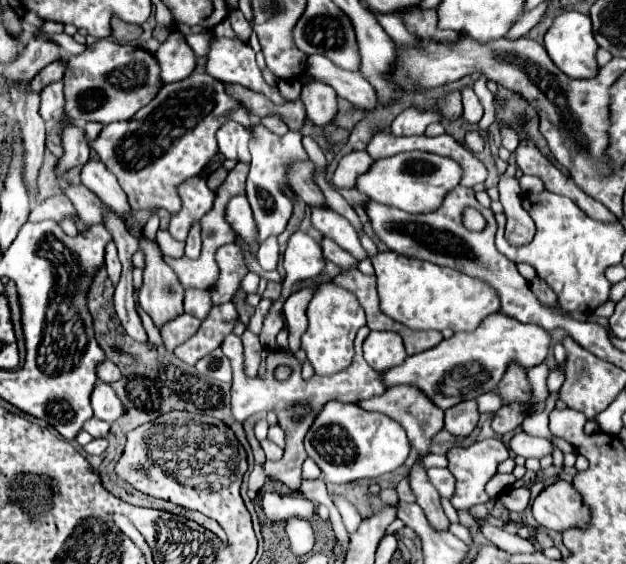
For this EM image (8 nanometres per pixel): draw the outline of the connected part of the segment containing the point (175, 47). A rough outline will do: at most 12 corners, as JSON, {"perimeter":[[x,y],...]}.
{"perimeter":[[182,32],[170,38],[154,56],[166,84],[188,78],[196,68]]}

